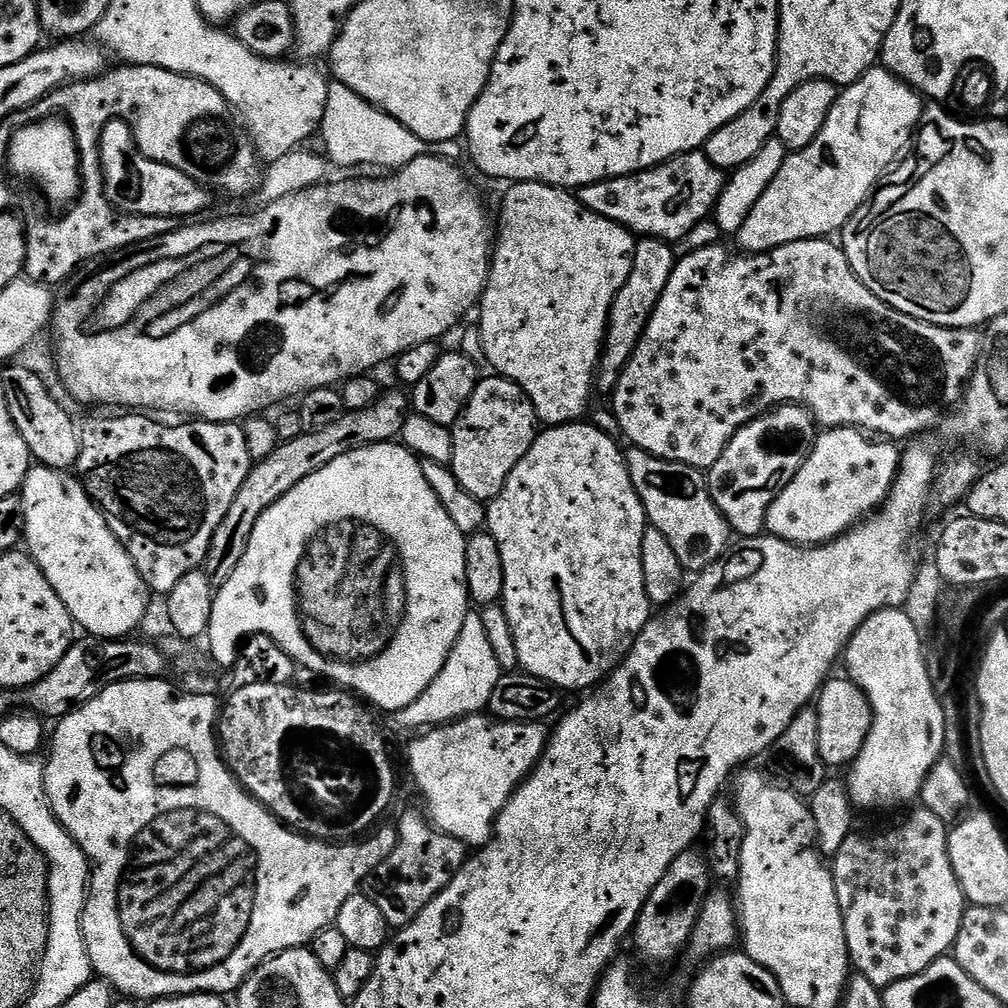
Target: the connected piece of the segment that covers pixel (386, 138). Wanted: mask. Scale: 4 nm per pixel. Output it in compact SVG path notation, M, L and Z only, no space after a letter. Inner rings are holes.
M335 82L328 85L328 96L324 102L324 118L320 122L319 131L324 134L326 140L327 159L344 168L360 168L363 164L377 164L380 170L395 170L404 168L418 157L425 155L426 145L406 126L402 126L393 116L387 116L381 108L375 108L370 102L363 100L354 90L350 90L345 84Z

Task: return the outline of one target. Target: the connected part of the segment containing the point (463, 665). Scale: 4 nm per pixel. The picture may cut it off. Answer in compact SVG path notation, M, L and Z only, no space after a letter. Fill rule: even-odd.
M469 611L466 622L462 622L462 634L458 634L458 642L454 642L454 650L450 650L450 658L446 658L446 666L438 670L438 678L410 702L401 712L395 713L394 720L397 720L404 728L420 728L416 730L428 730L433 726L441 724L451 724L454 720L463 720L465 716L480 714L489 707L491 694L498 686L502 670L498 666L498 658L494 658L494 650L490 647L489 640L486 639L486 626L482 626L480 612Z

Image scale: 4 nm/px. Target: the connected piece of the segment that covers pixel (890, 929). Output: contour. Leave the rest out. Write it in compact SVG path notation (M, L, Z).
M916 806L912 810L913 812L901 824L894 825L889 832L880 832L877 836L859 836L859 834L848 836L846 842L842 842L842 850L838 850L838 854L830 864L834 878L834 890L838 894L838 906L842 910L842 922L844 923L851 967L859 975L870 978L870 982L874 982L874 986L881 990L889 988L894 982L902 982L914 974L922 974L922 970L926 970L936 960L941 959L947 953L944 951L947 948L949 951L955 945L966 911L964 891L954 874L954 866L950 862L950 854L948 853L949 825L944 823L942 818L938 818L938 815L932 814L928 808Z

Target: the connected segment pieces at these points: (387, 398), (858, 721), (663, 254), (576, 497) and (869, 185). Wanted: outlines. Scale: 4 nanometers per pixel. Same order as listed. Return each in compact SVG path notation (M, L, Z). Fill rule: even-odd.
M385 391L373 404L366 406L366 410L345 411L344 416L338 418L338 422L333 422L330 426L322 426L322 430L317 432L305 431L303 436L277 443L276 449L270 455L255 461L252 469L246 474L246 482L242 482L238 494L234 494L234 502L230 502L230 510L226 510L226 518L222 518L218 530L214 530L208 556L204 559L202 570L211 578L213 585L219 586L226 583L230 574L234 574L258 518L262 518L264 511L274 506L278 498L294 490L294 486L298 486L302 478L322 470L322 466L334 462L334 458L342 454L371 444L395 441L400 435L404 419L409 414L410 396L407 391Z
M829 678L824 681L814 707L818 718L818 754L822 754L822 762L829 769L851 765L858 758L872 725L872 707L866 694L853 680Z
M656 236L637 239L630 278L626 278L622 290L618 290L618 294L610 306L608 328L604 332L600 365L596 368L597 377L594 381L597 393L611 394L615 390L622 370L626 370L626 362L630 362L630 358L658 306L658 298L662 298L662 290L666 290L666 282L670 282L670 274L674 274L677 259L676 249L669 241L659 240Z
M573 422L548 426L537 435L530 446L526 458L514 466L510 478L506 478L506 486L487 505L487 531L492 533L494 542L498 542L498 550L502 554L502 570L504 571L504 595L502 607L510 622L510 630L514 634L514 646L518 646L519 667L525 673L544 679L559 690L565 688L584 688L592 690L623 662L625 656L634 646L640 632L647 626L654 615L654 606L648 601L646 594L646 578L642 574L642 538L644 531L650 527L648 515L644 512L642 502L634 490L634 482L630 482L630 474L625 453L603 432L589 422Z
M873 66L867 72L863 72L852 84L847 85L837 95L834 106L830 110L830 114L826 114L826 122L822 126L822 130L818 130L818 138L814 138L814 142L810 142L810 146L806 146L802 150L785 155L782 170L778 170L778 174L774 174L774 182L770 182L770 186L766 186L766 194L762 194L762 198L758 198L758 202L754 202L754 210L750 210L750 214L746 214L746 222L742 222L740 229L734 233L734 240L740 243L739 251L744 254L755 254L758 252L769 252L771 248L778 246L786 246L790 242L798 242L799 240L819 240L821 238L831 237L831 232L839 233L848 225L848 220L854 213L868 203L873 192L876 191L878 185L885 179L886 173L901 159L902 153L909 147L910 141L915 137L920 127L920 115L924 113L926 104L920 93L915 92L906 82L898 79L893 72L888 71L883 66Z

